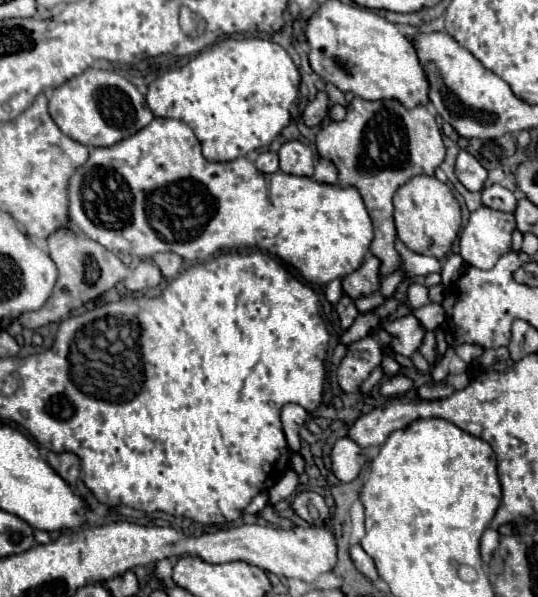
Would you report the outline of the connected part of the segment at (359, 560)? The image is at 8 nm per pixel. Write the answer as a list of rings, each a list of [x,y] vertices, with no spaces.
[[[360,544],[350,546],[350,558],[352,558],[354,566],[358,568],[358,572],[362,572],[364,576],[368,576],[370,580],[376,580],[378,578],[378,572],[376,572],[376,566],[374,566],[372,558],[362,550]]]

